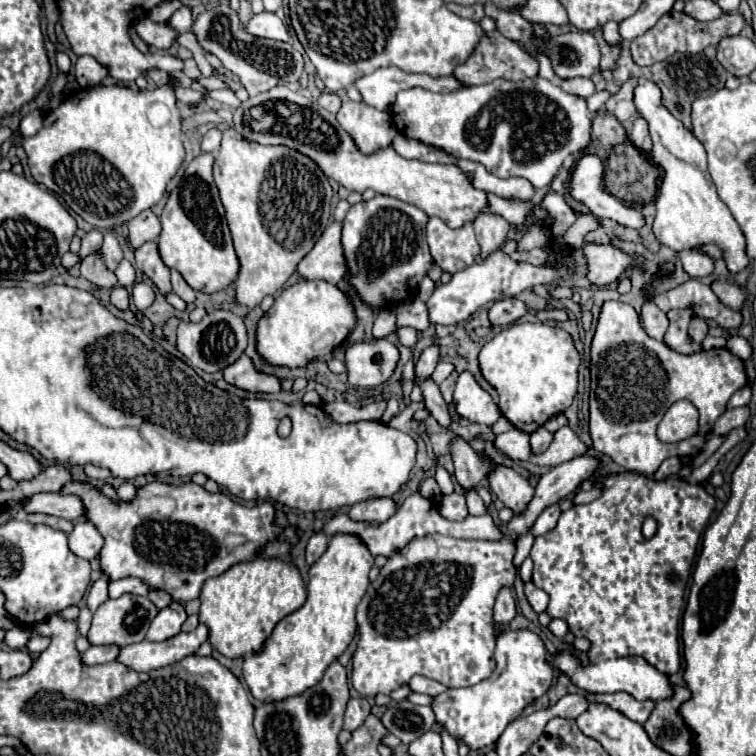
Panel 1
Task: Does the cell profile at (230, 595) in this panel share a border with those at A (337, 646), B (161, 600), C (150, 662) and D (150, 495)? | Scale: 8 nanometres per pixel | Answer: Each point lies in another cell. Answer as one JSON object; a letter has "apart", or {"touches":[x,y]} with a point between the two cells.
{"A":{"touches":[278,622]},"B":"apart","C":{"touches":[207,629]},"D":{"touches":[225,572]}}

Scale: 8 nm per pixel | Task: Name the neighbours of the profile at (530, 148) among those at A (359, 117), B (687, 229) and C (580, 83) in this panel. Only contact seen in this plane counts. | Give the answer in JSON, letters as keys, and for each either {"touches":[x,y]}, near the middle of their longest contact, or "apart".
{"A":{"touches":[393,122]},"B":"apart","C":{"touches":[569,92]}}

